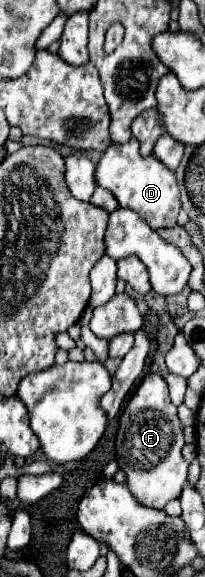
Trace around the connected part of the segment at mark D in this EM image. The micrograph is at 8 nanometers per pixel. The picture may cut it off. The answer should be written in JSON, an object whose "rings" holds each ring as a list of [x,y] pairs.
{"rings":[[[131,139],[121,145],[111,145],[101,161],[97,163],[95,171],[97,185],[109,189],[121,207],[127,207],[141,215],[141,219],[149,227],[175,227],[177,213],[181,209],[179,203],[179,187],[175,181],[175,173],[167,169],[155,155],[139,155],[139,141]]]}

